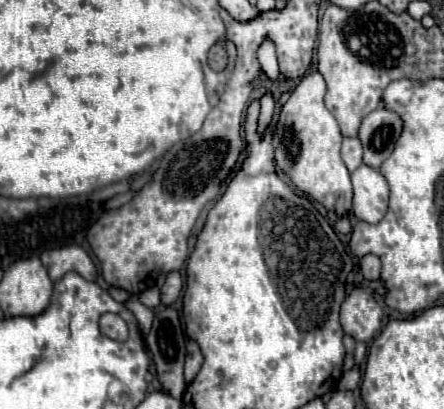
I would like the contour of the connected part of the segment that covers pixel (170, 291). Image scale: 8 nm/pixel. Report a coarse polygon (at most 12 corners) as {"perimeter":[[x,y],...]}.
{"perimeter":[[171,271],[161,287],[161,303],[171,305],[183,287]]}

